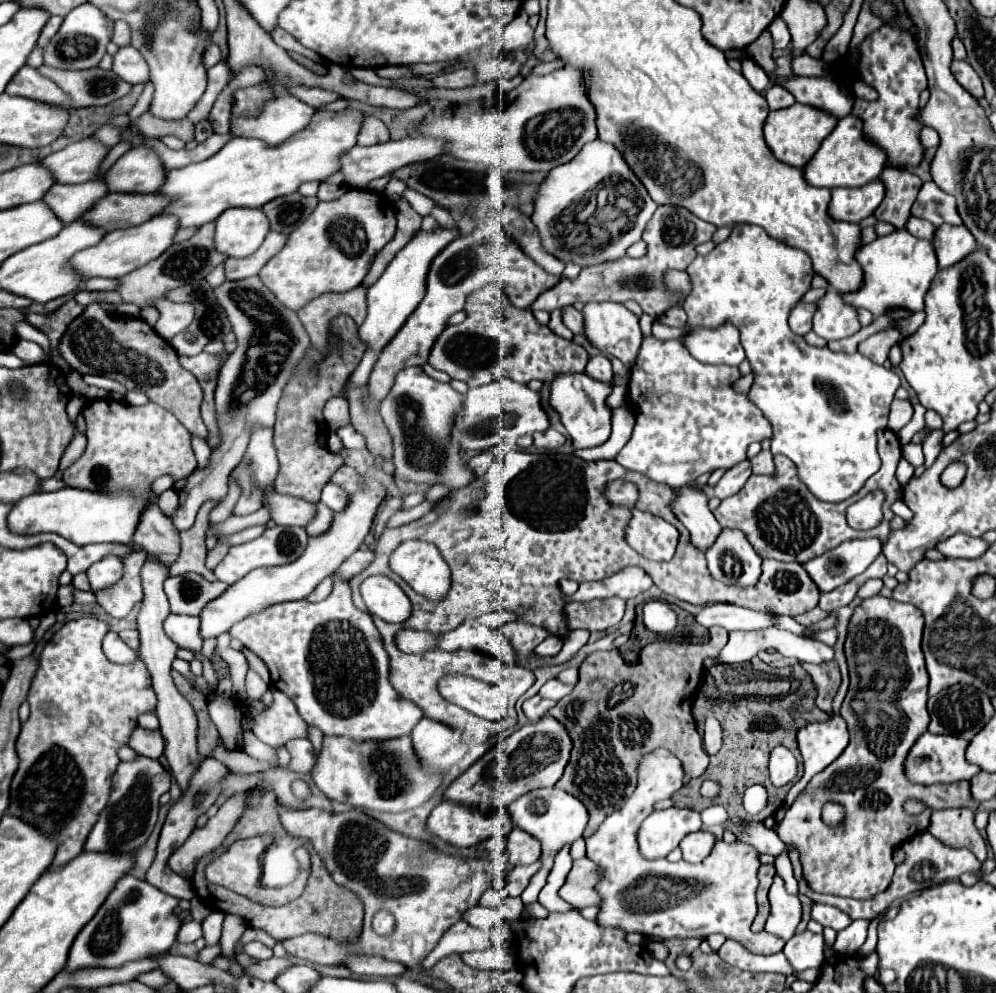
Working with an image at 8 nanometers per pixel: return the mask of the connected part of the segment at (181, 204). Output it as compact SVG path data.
M354 109L340 113L316 111L308 127L276 147L270 147L260 139L234 137L210 159L166 171L158 195L170 195L174 203L160 215L178 215L180 229L202 227L216 221L218 215L230 207L262 207L270 199L294 193L300 183L324 181L338 171L338 157L356 145L360 123L362 113Z

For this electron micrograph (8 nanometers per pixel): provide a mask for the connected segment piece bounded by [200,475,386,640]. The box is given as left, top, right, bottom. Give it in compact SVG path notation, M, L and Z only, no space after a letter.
M364 475L364 481L366 481L368 487L360 493L350 495L348 507L342 513L336 513L334 525L328 533L324 533L320 537L310 537L310 543L308 543L304 555L296 563L280 565L280 567L268 567L268 569L254 569L246 577L242 577L236 585L230 585L218 599L210 601L200 614L202 639L218 637L222 633L230 631L230 627L234 623L246 619L248 615L264 611L266 607L272 607L276 603L304 599L314 591L314 587L324 577L332 575L342 565L342 561L360 547L360 543L364 541L364 537L370 531L370 525L372 525L372 519L374 519L378 505L386 497L384 487L376 479L372 479L370 475Z

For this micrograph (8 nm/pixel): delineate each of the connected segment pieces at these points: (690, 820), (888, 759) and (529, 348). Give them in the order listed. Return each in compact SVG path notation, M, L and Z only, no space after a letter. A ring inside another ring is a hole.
M662 809L648 815L638 829L640 855L646 859L662 859L678 847L682 837L702 829L698 811L692 809Z
M880 595L864 599L854 609L848 621L844 655L848 661L850 687L840 707L840 715L848 723L850 743L842 751L842 755L834 763L830 763L830 767L826 767L826 771L820 771L818 775L814 775L814 779L810 779L810 783L806 785L806 791L788 807L784 819L776 825L776 833L780 835L780 839L786 845L798 849L800 859L802 859L804 879L808 881L810 889L816 893L852 897L852 899L872 899L874 895L886 891L886 887L890 887L892 883L894 849L906 843L906 839L912 839L914 835L926 831L934 809L966 807L966 809L976 811L980 805L980 803L974 803L968 781L926 787L926 785L912 785L904 777L902 765L904 765L906 751L914 745L918 735L922 735L930 723L930 715L926 711L928 673L924 667L922 649L920 649L922 627L924 627L924 617L914 605L886 599ZM908 799L918 799L926 805L926 809L922 811L924 817L908 815L904 811L904 801ZM830 801L844 807L844 819L838 827L826 825L822 821L822 809Z
M500 285L476 291L468 297L464 309L468 317L460 325L448 325L442 331L430 351L428 363L452 379L464 381L468 387L488 385L500 377L514 379L516 383L530 383L532 379L546 383L556 373L584 371L588 363L588 353L582 345L538 325L528 309L516 309Z

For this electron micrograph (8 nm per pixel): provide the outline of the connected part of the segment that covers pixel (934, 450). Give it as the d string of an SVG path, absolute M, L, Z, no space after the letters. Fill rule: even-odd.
M934 429L934 431L924 439L924 443L922 443L922 447L924 447L924 469L930 469L932 463L936 461L938 453L940 453L940 449L942 449L942 447L940 447L942 437L944 437L944 433L942 433L940 429Z

